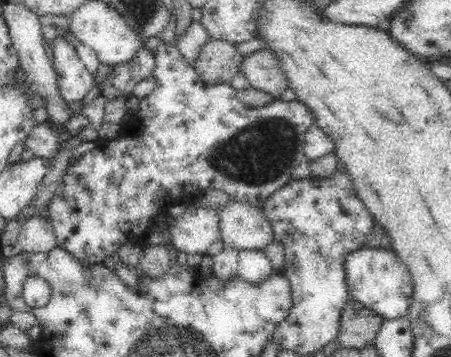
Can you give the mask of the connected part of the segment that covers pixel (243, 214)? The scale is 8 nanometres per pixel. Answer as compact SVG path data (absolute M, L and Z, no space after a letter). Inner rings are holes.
M230 199L217 211L220 238L225 247L235 250L259 250L267 249L274 240L273 231L262 208L253 206L248 202L239 202Z

